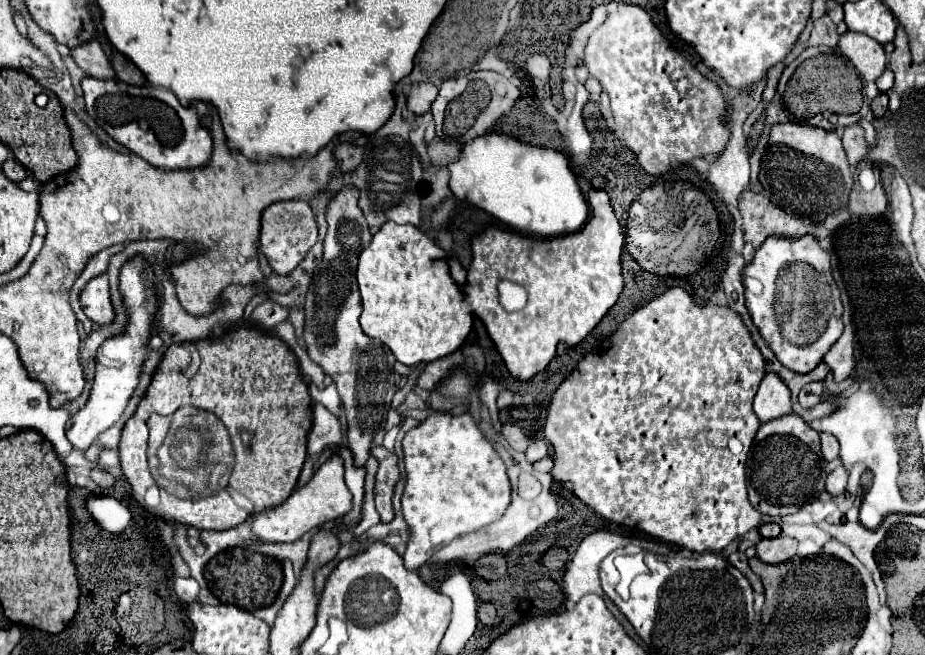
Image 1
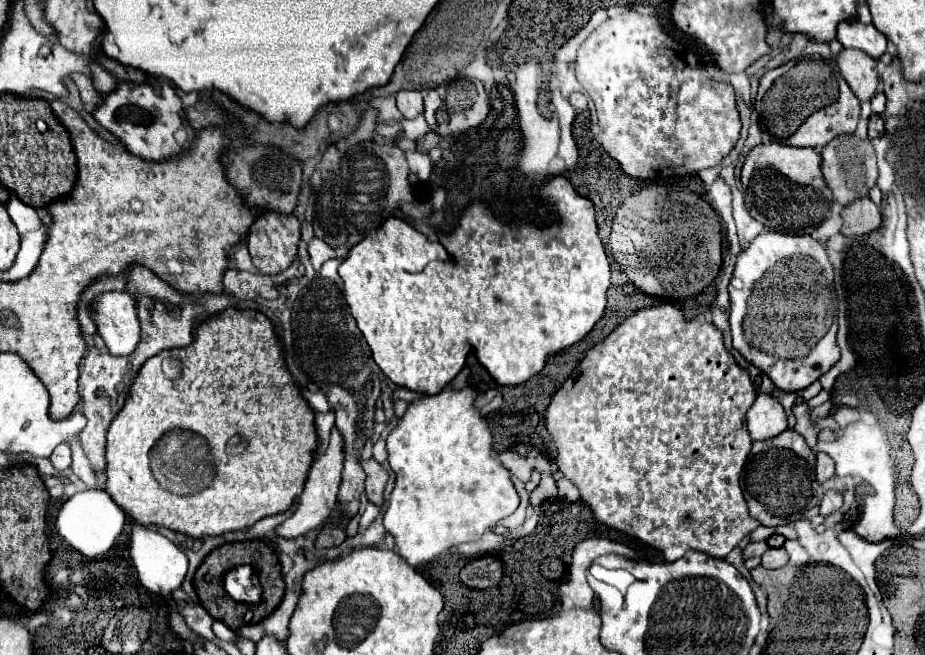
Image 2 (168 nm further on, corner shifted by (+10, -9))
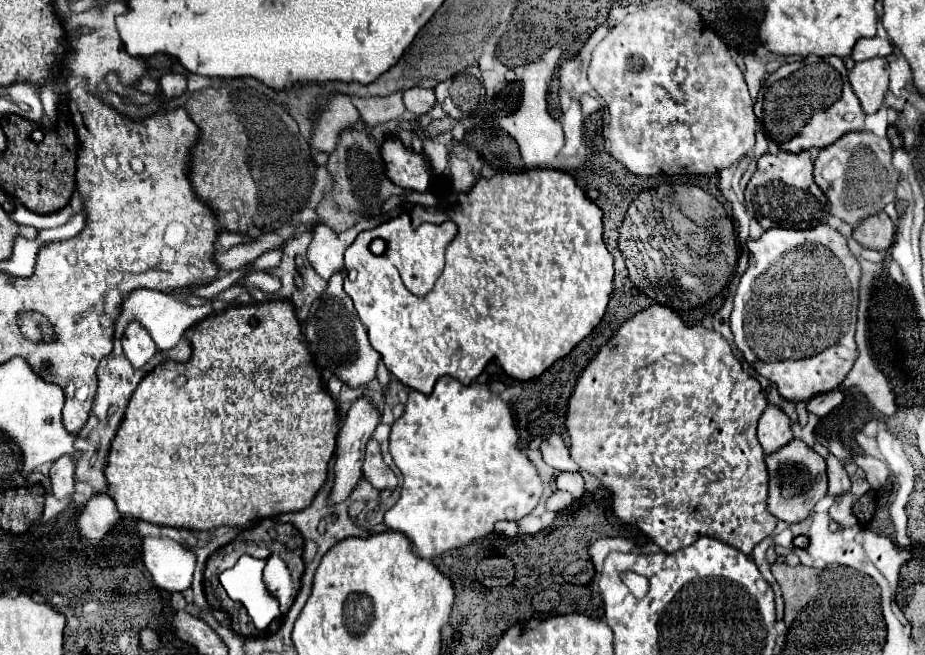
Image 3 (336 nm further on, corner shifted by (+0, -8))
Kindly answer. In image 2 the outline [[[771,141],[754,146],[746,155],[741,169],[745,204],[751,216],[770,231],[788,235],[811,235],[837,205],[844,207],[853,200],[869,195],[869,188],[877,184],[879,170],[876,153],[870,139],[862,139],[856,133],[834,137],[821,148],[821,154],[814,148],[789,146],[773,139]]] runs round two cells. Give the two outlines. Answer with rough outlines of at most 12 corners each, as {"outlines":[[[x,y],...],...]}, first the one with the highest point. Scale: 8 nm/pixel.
{"outlines":[[[834,137],[822,173],[844,207],[877,184],[870,139]],[[771,140],[741,169],[773,232],[811,235],[837,208],[814,148]]]}

